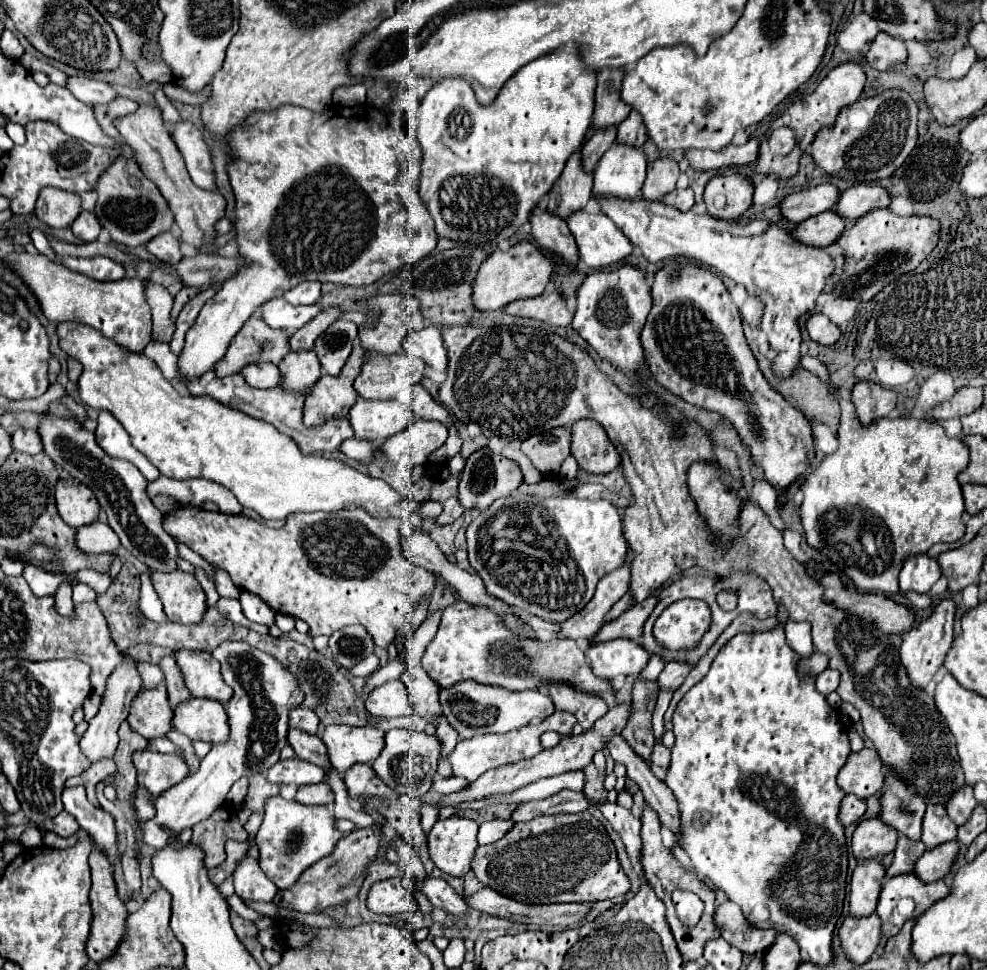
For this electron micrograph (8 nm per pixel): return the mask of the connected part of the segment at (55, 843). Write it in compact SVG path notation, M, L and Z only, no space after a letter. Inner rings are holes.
M45 833L45 835L43 835L43 845L45 845L45 847L61 847L61 849L65 849L65 847L75 845L77 839L79 839L79 833L75 833L75 835L71 835L71 837L65 837L65 839L59 837L59 835L55 835L55 833Z

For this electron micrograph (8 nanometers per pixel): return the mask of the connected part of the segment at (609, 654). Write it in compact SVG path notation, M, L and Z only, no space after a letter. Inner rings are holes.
M611 639L611 641L595 643L595 645L589 641L589 645L585 647L585 659L591 663L595 675L613 679L617 675L639 675L649 661L649 653L631 639Z

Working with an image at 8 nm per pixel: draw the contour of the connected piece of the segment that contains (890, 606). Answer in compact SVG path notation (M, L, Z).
M825 573L819 583L825 587L827 601L843 607L845 611L851 611L851 615L859 615L863 619L869 617L881 631L903 633L915 623L913 613L907 607L879 593L849 591L843 587L839 575L835 573Z

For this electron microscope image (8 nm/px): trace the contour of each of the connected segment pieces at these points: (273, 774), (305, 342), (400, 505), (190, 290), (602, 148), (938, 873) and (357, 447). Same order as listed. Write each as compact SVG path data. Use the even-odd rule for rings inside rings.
M297 757L283 759L267 771L269 783L293 783L293 785L311 785L325 779L325 771L319 765L301 761Z
M329 307L323 311L323 315L319 315L319 319L313 319L311 323L303 325L301 329L297 329L289 343L291 343L291 349L313 349L315 345L315 339L327 331L327 327L337 321L341 317L341 309L339 307Z
M59 323L57 337L59 347L83 365L79 377L79 395L83 403L97 411L109 411L131 435L133 447L141 451L167 477L193 479L203 475L205 479L211 479L233 491L243 507L257 511L263 519L285 519L289 513L297 511L337 511L363 507L375 517L397 517L405 521L409 519L411 509L415 509L421 519L435 519L443 511L443 507L435 501L409 503L407 497L397 493L385 481L365 475L345 465L343 461L327 459L323 455L303 455L287 435L275 431L275 427L271 427L269 423L251 419L243 411L227 407L211 395L179 395L149 357L117 345L113 339L103 337L99 331L91 331L91 327L83 327L79 323Z
M183 287L179 293L177 293L177 297L175 297L175 305L173 305L173 311L171 311L171 317L175 319L177 315L179 315L179 311L181 311L181 307L183 307L183 303L187 303L191 297L195 297L199 293L199 289L197 287Z
M617 127L595 129L591 139L587 139L587 143L583 147L583 167L587 171L591 171L599 163L603 153L615 143L615 139L617 139Z
M957 841L943 843L943 847L935 847L931 851L925 851L923 859L919 859L919 863L915 865L915 875L925 883L943 879L949 873L951 865L957 857L957 851L959 851Z
M354 437L346 439L341 443L341 452L345 453L347 457L356 459L365 465L369 465L369 463L373 463L373 459L375 459L375 453L377 453L379 449L371 443L371 441L363 440Z

